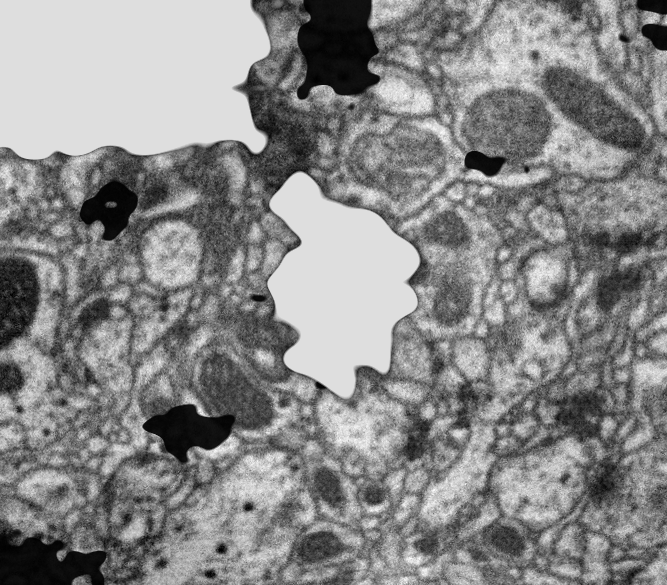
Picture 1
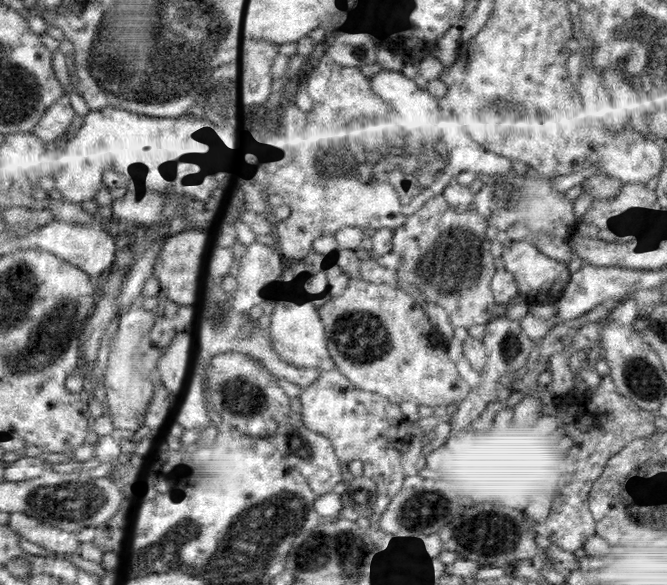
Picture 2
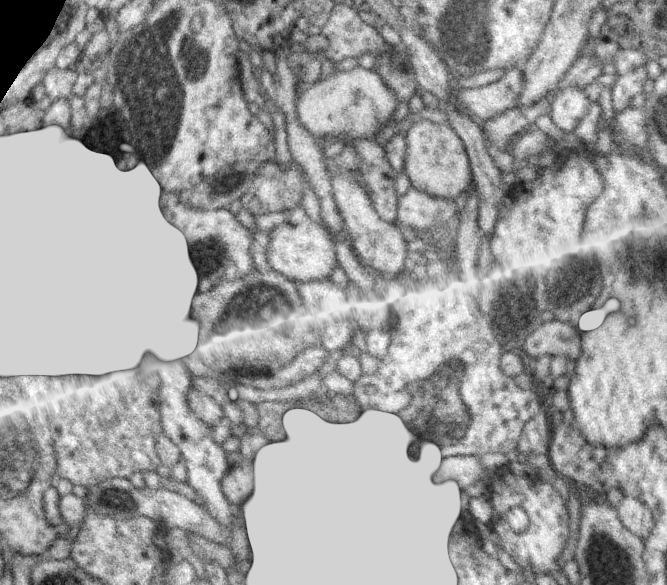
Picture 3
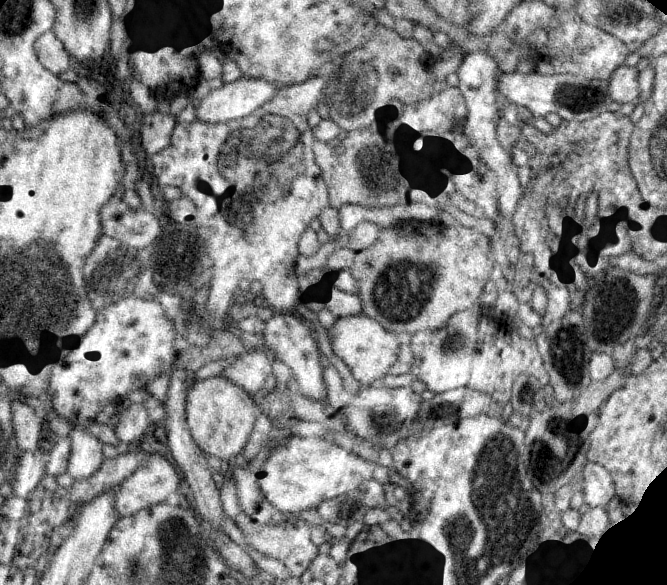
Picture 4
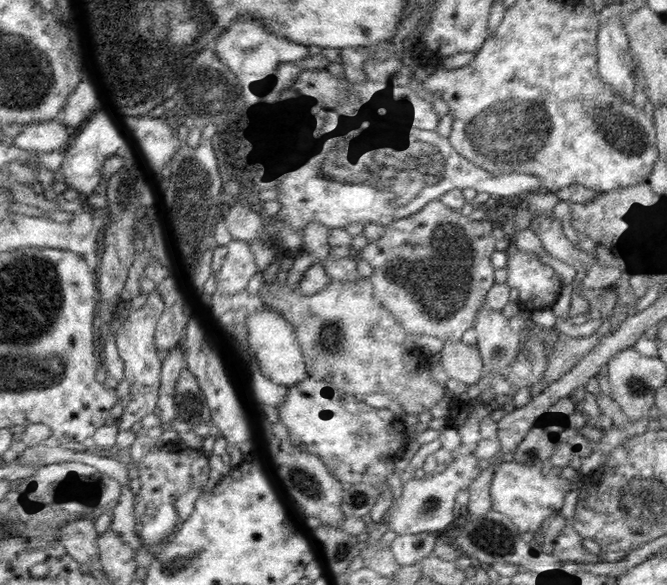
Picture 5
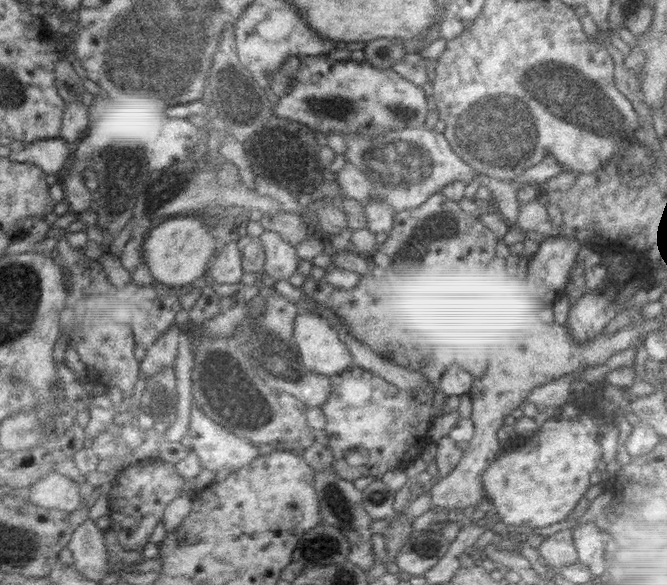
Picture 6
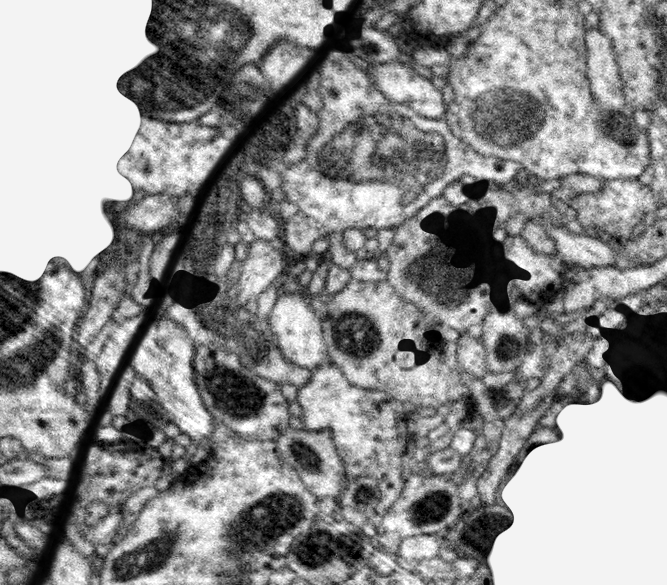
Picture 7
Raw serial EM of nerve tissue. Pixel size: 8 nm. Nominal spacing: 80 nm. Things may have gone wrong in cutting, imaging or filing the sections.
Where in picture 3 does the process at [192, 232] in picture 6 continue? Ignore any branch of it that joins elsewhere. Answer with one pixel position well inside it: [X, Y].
[435, 164]

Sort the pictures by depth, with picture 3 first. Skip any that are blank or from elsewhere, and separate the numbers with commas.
3, 4, 2, 7, 5, 1, 6

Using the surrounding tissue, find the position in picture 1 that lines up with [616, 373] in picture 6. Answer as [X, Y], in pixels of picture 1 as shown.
[619, 370]

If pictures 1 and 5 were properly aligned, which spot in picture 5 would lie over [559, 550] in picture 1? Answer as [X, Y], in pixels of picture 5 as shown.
[547, 551]

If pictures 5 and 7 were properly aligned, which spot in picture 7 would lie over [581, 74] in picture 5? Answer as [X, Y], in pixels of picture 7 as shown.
[573, 72]

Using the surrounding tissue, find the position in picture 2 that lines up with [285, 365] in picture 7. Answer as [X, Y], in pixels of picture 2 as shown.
[290, 368]

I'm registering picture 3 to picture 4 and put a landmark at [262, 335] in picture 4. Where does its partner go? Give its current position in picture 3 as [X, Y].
[408, 251]

